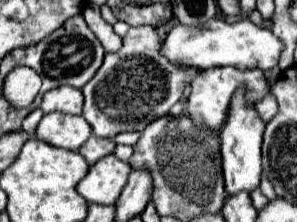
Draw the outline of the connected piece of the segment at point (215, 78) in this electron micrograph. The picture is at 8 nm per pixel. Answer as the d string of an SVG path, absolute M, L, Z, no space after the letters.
M222 66L222 68L210 68L210 70L198 72L196 78L192 80L192 94L188 98L188 114L194 118L194 124L206 124L210 130L220 132L222 120L230 106L230 98L234 94L234 90L242 84L248 86L252 100L260 100L268 92L268 80L264 78L264 72L256 70L256 68L238 70L234 66Z

